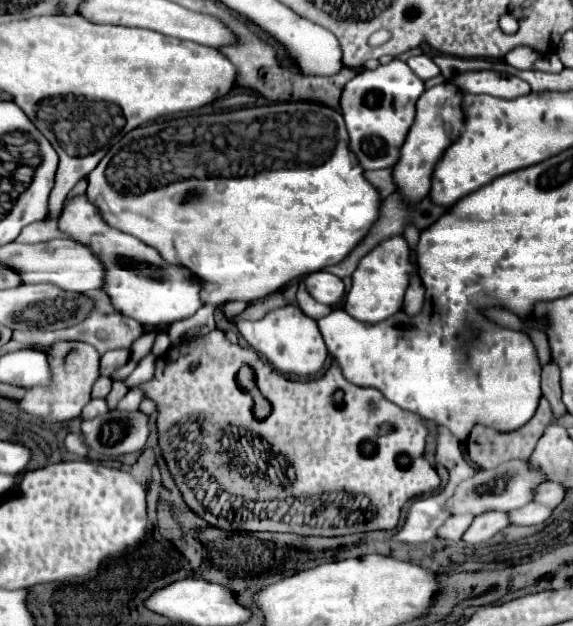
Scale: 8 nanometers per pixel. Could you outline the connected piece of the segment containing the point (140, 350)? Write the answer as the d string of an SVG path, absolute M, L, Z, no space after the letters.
M146 332L144 336L140 336L140 338L132 344L132 348L130 348L130 352L132 352L132 360L140 362L146 354L150 354L150 350L152 350L152 342L154 342L154 332Z

